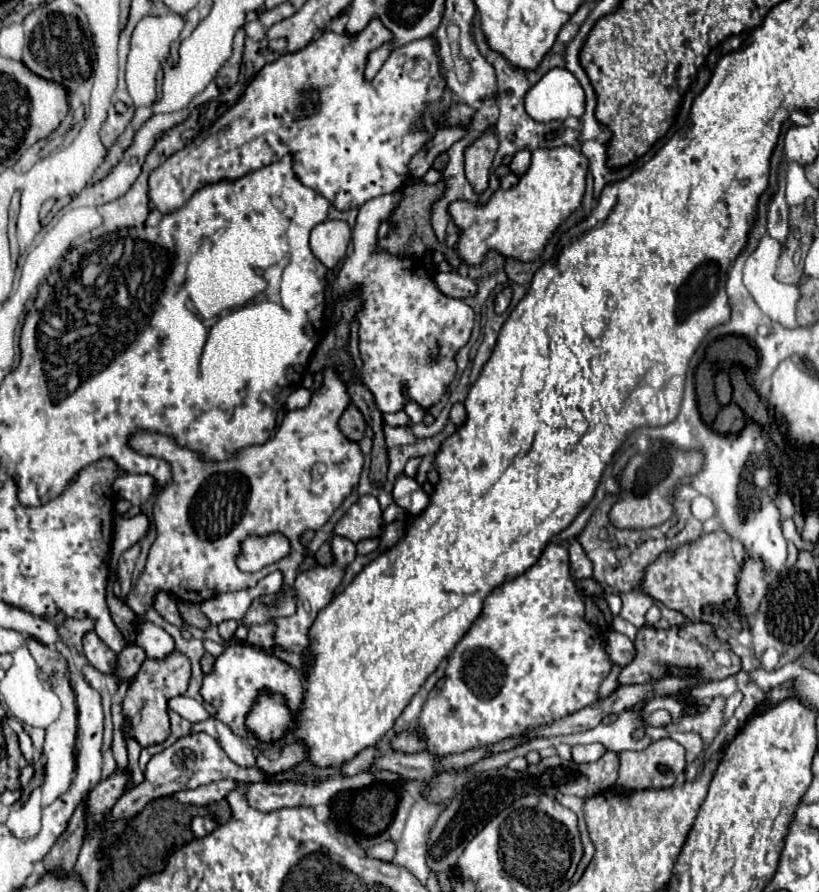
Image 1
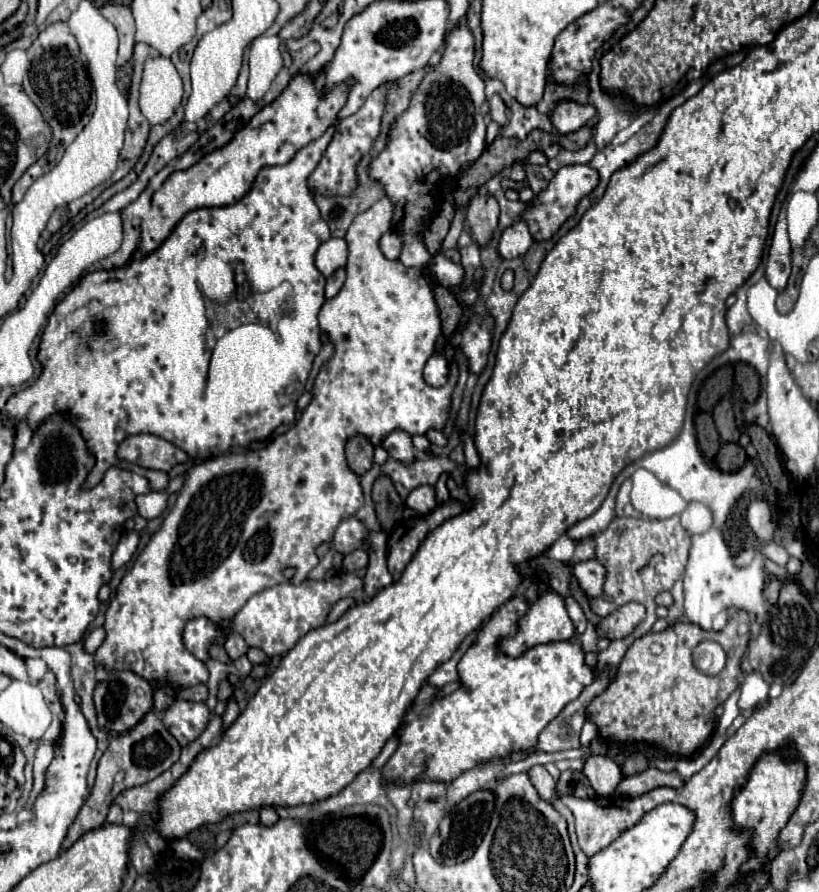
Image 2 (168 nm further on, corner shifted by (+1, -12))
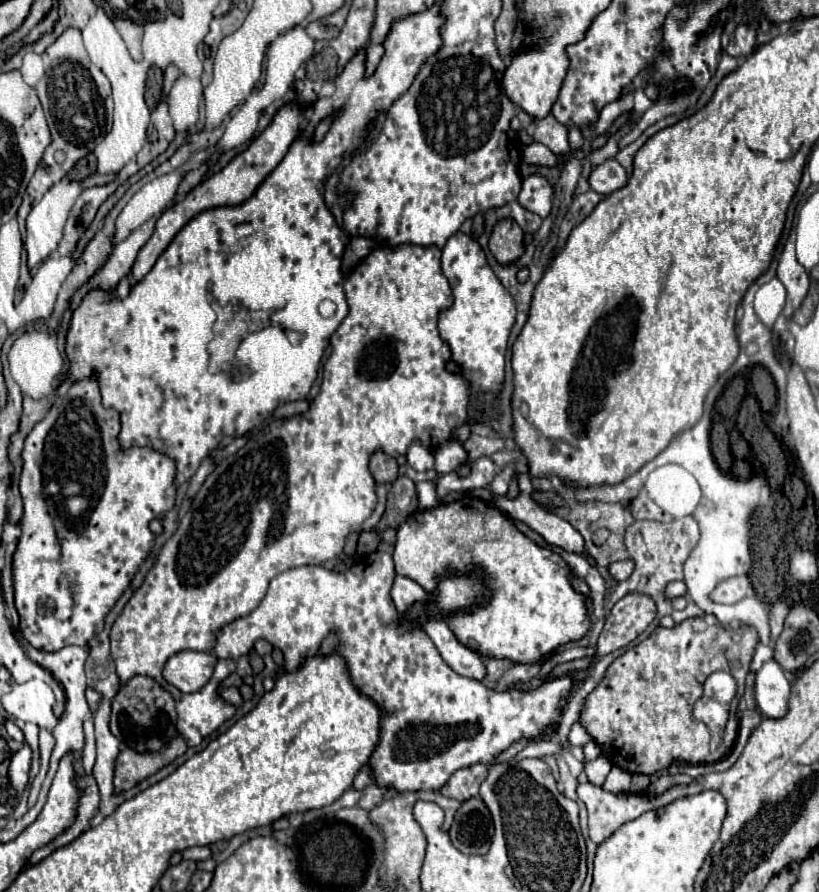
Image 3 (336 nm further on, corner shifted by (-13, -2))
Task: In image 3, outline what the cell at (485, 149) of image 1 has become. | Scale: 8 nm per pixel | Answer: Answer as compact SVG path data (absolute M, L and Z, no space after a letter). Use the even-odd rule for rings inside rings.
M502 220L496 224L490 236L490 252L498 264L508 266L524 254L524 232L512 220Z

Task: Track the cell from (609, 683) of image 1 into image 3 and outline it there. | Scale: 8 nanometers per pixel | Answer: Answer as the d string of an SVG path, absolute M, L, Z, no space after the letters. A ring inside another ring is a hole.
M576 722L576 724L572 724L572 728L570 728L570 734L568 734L568 742L570 742L570 746L584 746L584 744L588 744L592 738L590 738L590 734Z

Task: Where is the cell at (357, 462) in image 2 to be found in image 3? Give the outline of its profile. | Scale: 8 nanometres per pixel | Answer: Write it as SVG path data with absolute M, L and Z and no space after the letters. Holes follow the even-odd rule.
M376 452L370 458L370 472L372 472L376 484L390 484L398 478L398 464L388 454Z

